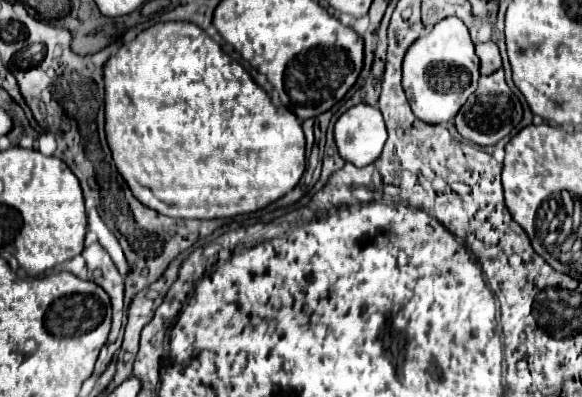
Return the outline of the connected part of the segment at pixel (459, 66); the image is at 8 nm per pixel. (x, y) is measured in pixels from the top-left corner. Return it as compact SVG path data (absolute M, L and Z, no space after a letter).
M446 17L440 23L434 25L434 29L430 33L424 33L408 51L404 57L404 65L402 65L402 85L408 97L408 103L414 111L414 115L426 123L448 123L450 119L454 119L454 115L458 113L458 109L462 107L462 103L474 93L476 83L478 83L478 57L474 53L474 45L470 41L470 33L466 29L466 25L458 19L458 17Z

